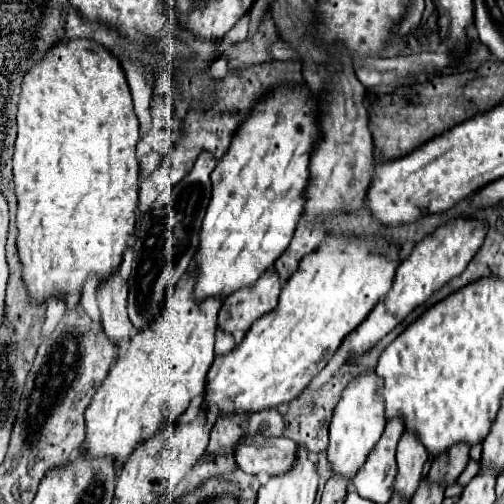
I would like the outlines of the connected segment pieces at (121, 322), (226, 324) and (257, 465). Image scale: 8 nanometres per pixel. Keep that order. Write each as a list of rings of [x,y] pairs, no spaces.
[[[114,273],[114,279],[106,281],[98,289],[98,305],[102,313],[104,333],[116,347],[124,347],[130,341],[130,321],[126,317],[126,295],[128,289],[120,279],[120,273]]]
[[[266,271],[254,289],[242,289],[242,293],[226,297],[218,313],[218,327],[224,333],[246,333],[256,319],[276,309],[280,289],[282,283],[276,271]]]
[[[244,437],[236,447],[236,463],[248,475],[276,477],[294,469],[298,445],[286,437]]]

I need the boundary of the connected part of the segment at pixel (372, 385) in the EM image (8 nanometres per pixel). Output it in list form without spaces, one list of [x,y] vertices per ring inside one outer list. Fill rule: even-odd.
[[[364,373],[356,381],[344,389],[340,403],[334,409],[334,417],[330,423],[330,443],[328,443],[328,461],[332,467],[332,477],[342,477],[348,483],[354,481],[366,457],[376,447],[378,439],[384,433],[386,419],[382,417],[382,399],[378,397],[378,375]]]

